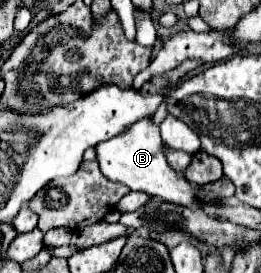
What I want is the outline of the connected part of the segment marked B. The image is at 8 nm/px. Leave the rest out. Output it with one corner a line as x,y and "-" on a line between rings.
149,118
139,120
135,128
129,132
123,132
121,136
115,136
107,142
97,144
97,160
101,166
101,172
115,182
121,182
129,186
131,190
145,192
149,196
155,196
165,202
175,202
189,208
213,208
217,206
215,200
205,200
199,196
199,186
191,184
183,172
177,172
167,164
165,158
165,142
159,134
159,126
155,126

